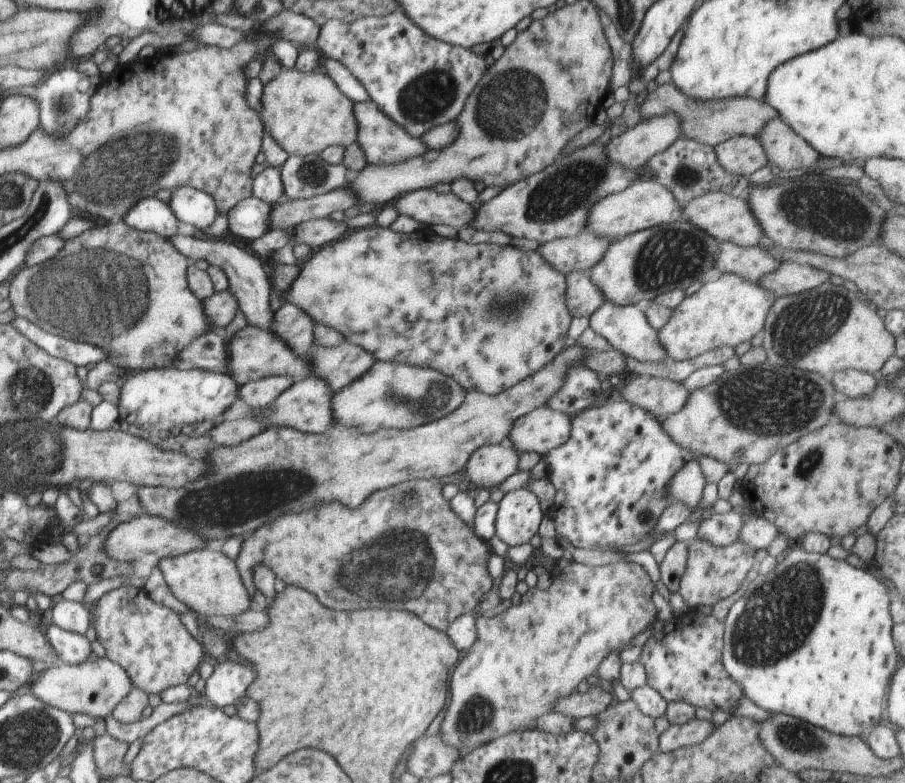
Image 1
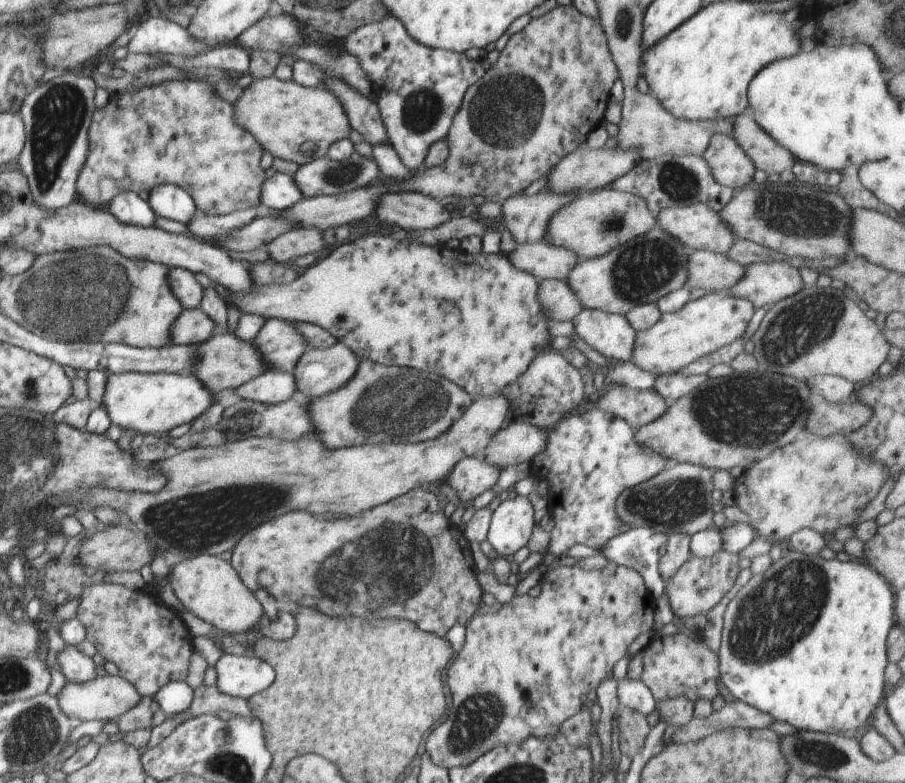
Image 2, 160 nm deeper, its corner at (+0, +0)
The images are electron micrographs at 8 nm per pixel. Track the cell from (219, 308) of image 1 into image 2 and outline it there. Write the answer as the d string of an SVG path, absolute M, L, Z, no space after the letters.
M184 309L172 323L168 345L199 345L201 342L208 340L217 328L208 318L198 309Z

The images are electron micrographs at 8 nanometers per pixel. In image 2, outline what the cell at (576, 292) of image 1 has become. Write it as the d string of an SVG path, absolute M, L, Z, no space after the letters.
M541 279L537 299L550 320L572 320L582 309L579 297L562 279Z

